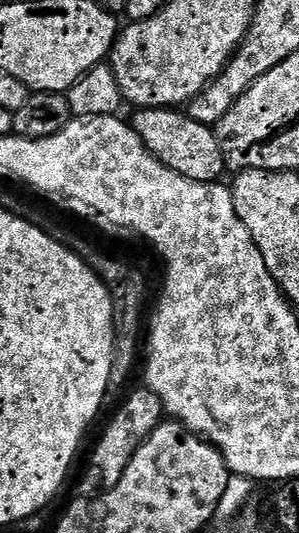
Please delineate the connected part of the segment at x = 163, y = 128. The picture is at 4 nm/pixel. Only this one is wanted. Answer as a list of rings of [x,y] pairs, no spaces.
[[[146,107],[132,112],[131,126],[145,146],[163,165],[196,183],[212,183],[222,178],[225,158],[219,149],[213,127],[195,121],[184,110],[168,107]]]

